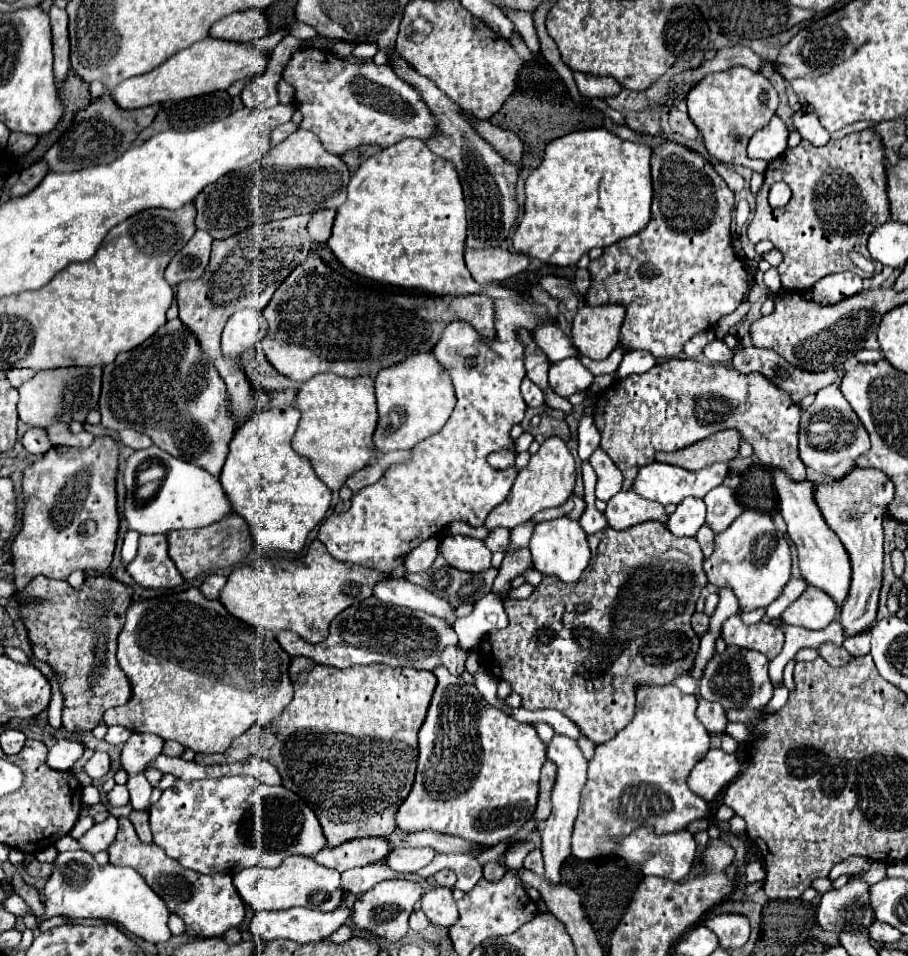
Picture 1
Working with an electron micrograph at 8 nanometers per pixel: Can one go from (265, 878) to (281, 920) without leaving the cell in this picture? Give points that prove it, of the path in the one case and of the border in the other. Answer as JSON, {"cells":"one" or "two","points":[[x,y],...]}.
{"cells":"two","points":[[256,913],[261,911],[282,911],[292,909],[293,907],[304,907],[329,912],[340,907]]}

